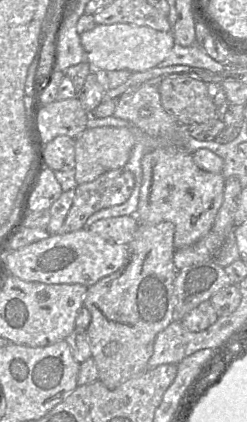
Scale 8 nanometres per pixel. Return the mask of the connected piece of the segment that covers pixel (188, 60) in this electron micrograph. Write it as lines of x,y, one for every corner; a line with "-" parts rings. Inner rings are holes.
174,43
169,56
157,67
174,65
187,65
190,67
207,69
212,72
220,72
225,70
225,64
211,58
203,49
202,45
198,44
182,46
178,43

